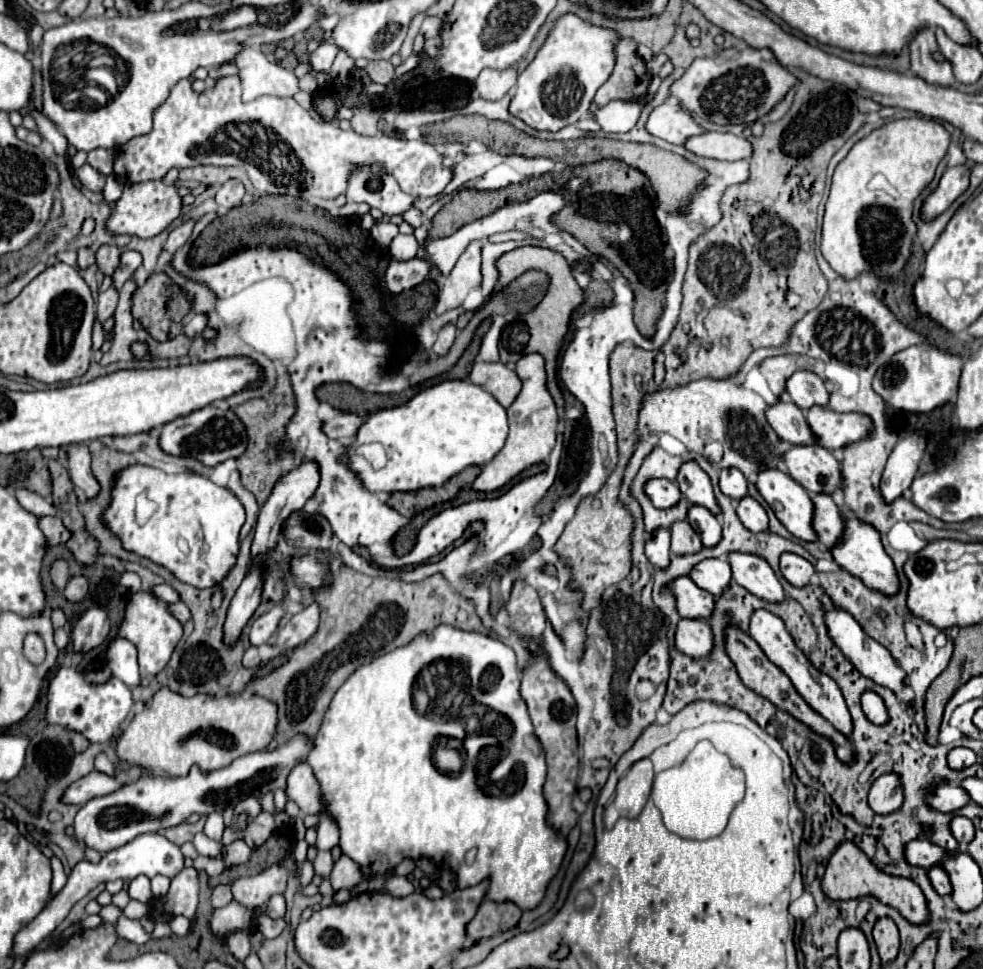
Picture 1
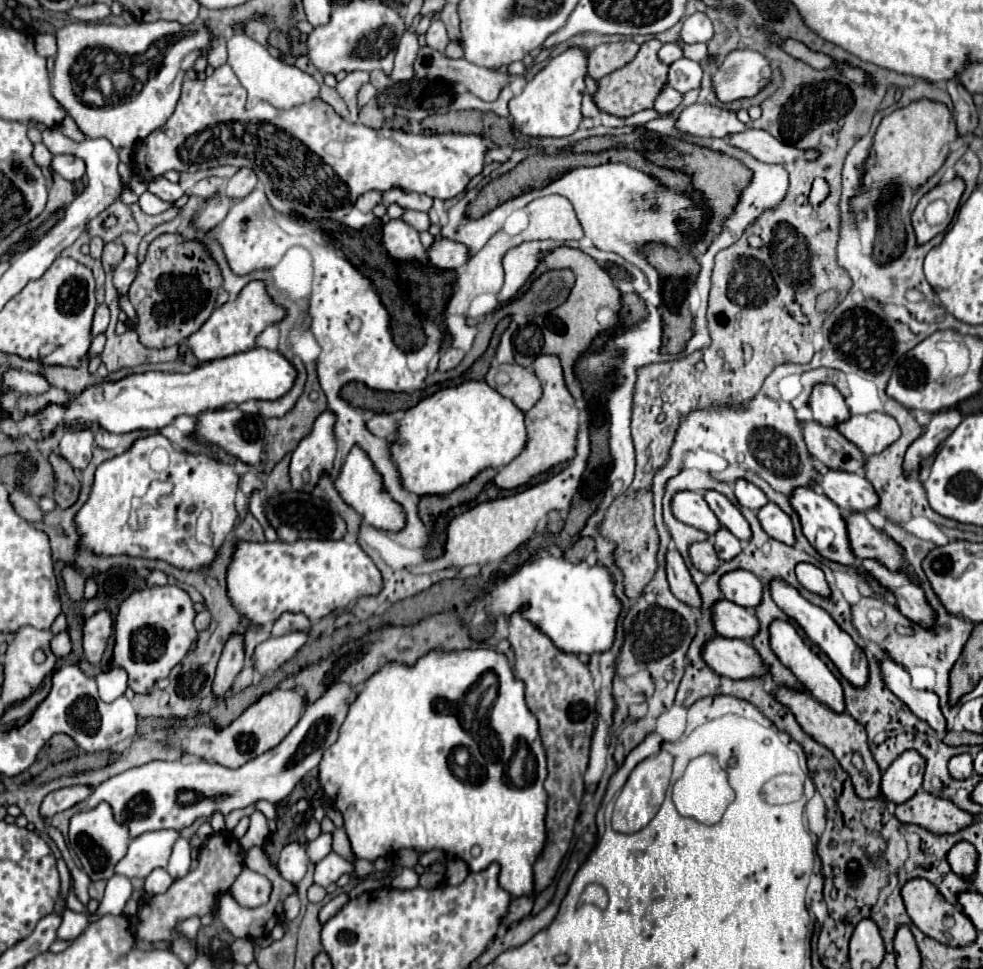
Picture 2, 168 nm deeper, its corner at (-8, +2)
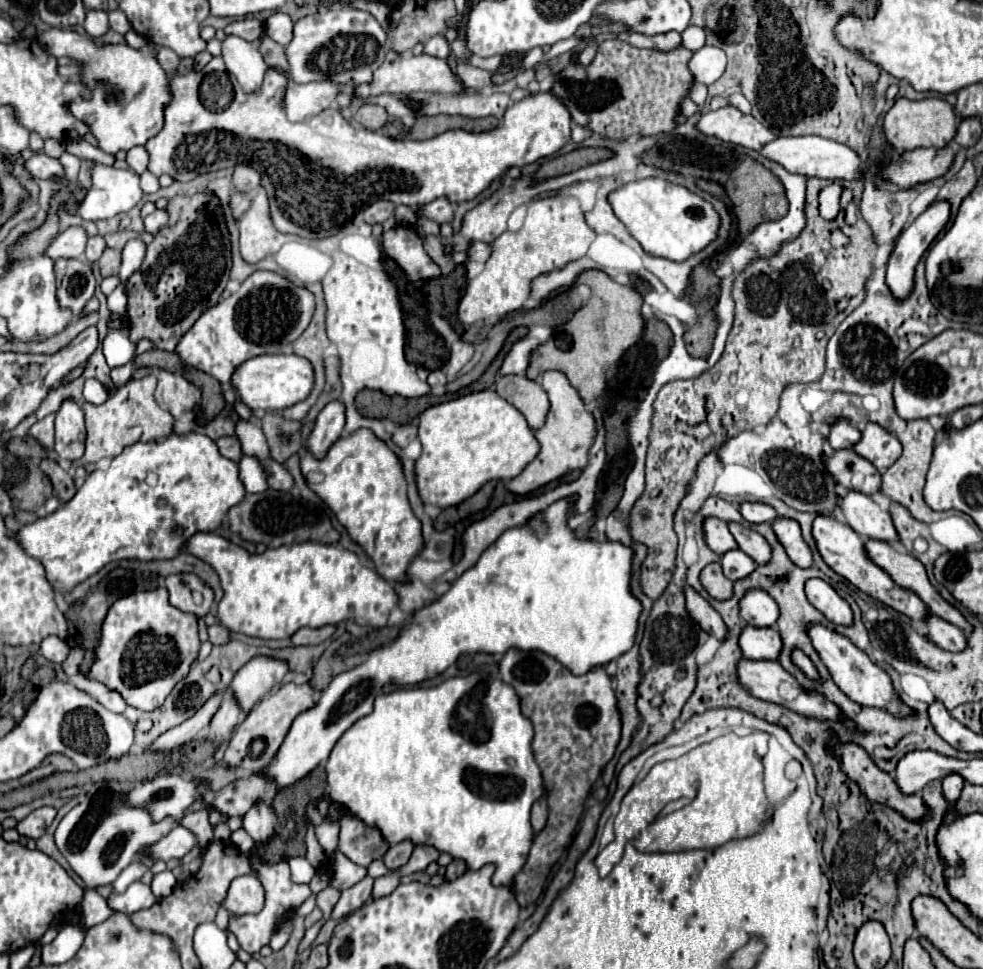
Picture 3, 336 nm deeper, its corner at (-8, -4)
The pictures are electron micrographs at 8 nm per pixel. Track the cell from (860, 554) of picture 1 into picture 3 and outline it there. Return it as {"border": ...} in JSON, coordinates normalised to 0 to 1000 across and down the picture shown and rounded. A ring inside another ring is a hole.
{"border":[[[947,634],[943,638],[943,650],[945,650],[945,660],[953,667],[957,667],[959,671],[965,673],[978,673],[984,669],[984,656],[978,648],[953,638],[951,634]]]}

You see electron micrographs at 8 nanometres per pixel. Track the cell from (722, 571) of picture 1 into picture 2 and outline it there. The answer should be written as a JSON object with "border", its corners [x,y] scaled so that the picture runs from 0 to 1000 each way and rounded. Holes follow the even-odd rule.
{"border":[[[744,588],[731,596],[731,609],[740,619],[756,627],[768,627],[774,619],[776,603],[760,588]]]}

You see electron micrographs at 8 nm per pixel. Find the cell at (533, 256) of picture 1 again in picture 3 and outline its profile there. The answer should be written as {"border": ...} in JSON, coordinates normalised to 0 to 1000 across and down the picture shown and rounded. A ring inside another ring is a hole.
{"border":[[[599,279],[599,283],[593,283],[591,291],[603,299],[601,310],[593,318],[589,318],[585,326],[575,336],[571,336],[556,355],[544,361],[540,378],[536,382],[536,390],[546,392],[546,388],[554,382],[569,382],[579,390],[581,398],[597,417],[617,405],[620,378],[628,376],[632,367],[652,351],[656,343],[656,328],[652,326],[654,308],[646,297],[632,295],[617,283],[607,279]],[[609,332],[613,332],[611,338],[607,336]]]}

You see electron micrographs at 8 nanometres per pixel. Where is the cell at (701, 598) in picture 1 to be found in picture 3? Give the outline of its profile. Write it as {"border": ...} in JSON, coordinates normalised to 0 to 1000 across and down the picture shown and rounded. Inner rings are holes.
{"border":[[[758,646],[752,658],[756,677],[762,681],[790,681],[797,671],[797,660],[790,648]]]}

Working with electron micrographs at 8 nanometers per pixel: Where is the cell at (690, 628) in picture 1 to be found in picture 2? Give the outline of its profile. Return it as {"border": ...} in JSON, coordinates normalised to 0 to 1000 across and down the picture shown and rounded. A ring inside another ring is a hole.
{"border":[[[725,656],[715,665],[713,677],[725,693],[746,702],[778,696],[772,675],[758,660],[742,660],[738,656]]]}

